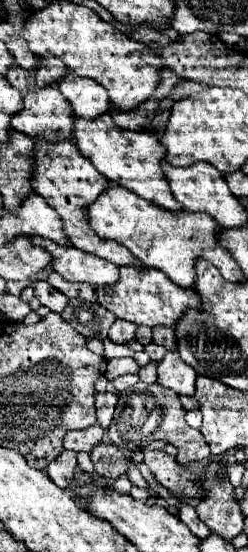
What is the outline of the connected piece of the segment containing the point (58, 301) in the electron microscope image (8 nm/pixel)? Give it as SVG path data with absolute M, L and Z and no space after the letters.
M38 281L34 285L34 293L36 293L38 301L54 313L62 313L62 309L68 305L68 297L58 293L52 285L48 285L48 281Z

